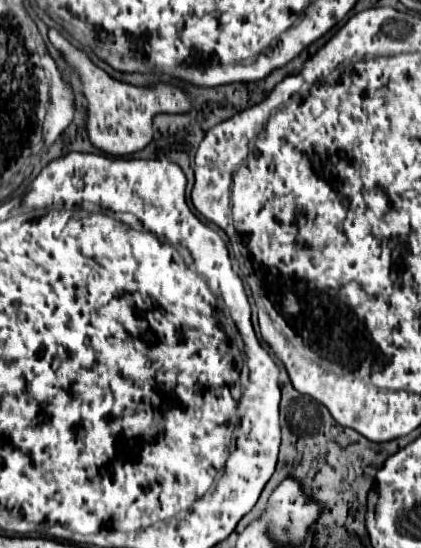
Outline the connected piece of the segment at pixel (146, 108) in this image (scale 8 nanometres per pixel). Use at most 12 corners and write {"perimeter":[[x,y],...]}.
{"perimeter":[[56,29],[50,43],[80,75],[90,141],[110,155],[152,141],[156,113],[188,113],[170,83],[136,87],[96,67]]}

